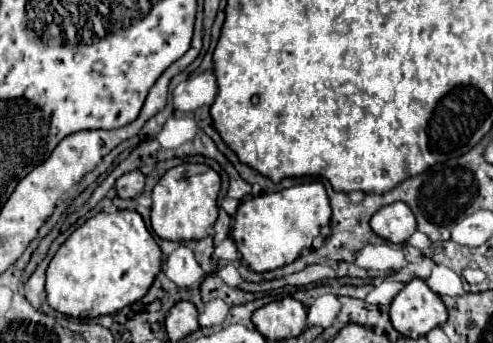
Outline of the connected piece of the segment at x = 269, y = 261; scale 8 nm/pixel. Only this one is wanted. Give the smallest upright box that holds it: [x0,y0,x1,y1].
[232,181,330,273]

